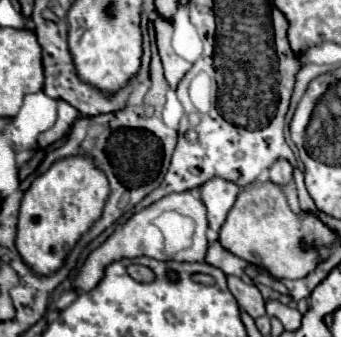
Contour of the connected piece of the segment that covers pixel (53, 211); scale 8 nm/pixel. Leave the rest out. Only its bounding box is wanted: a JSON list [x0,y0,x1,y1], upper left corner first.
[16,156,108,274]

